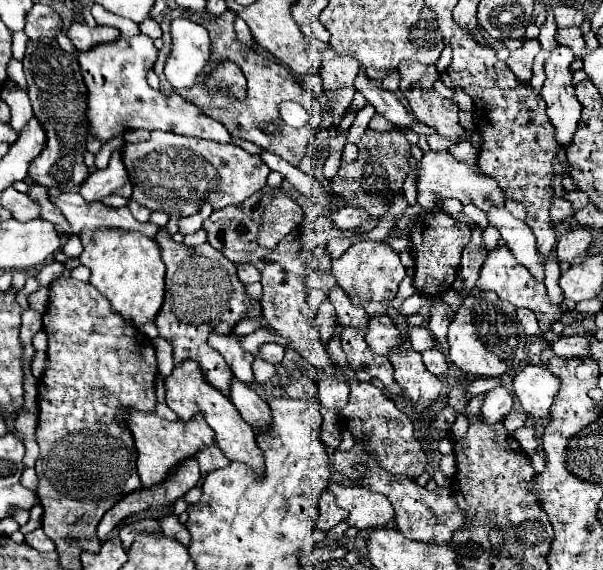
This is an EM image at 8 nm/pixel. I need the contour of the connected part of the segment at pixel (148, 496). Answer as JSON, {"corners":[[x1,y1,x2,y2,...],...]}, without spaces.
{"corners":[[196,458,186,460,180,468,176,468,176,472,172,472,172,476,168,476,160,486,156,488,142,488,140,492,132,492,132,496,124,496,124,500,120,500,120,504,116,504,116,508,110,508,104,518,98,524,98,538,100,542,106,542,110,532,128,516,134,516,142,510,148,508,166,508,172,506,174,500,182,498,190,488,196,486,196,482,200,480,200,470,196,464]]}

